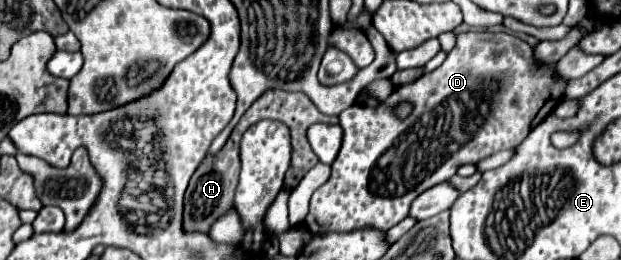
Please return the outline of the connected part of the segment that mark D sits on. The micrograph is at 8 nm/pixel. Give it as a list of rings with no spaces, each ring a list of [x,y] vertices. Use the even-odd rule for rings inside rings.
[[[460,33],[456,37],[456,47],[448,53],[446,61],[432,73],[426,73],[422,75],[418,81],[410,83],[410,85],[402,85],[402,87],[396,87],[392,91],[392,95],[382,101],[382,105],[376,105],[376,107],[368,107],[368,105],[362,105],[362,103],[354,103],[352,107],[348,107],[346,111],[340,113],[340,127],[344,131],[344,141],[342,141],[342,149],[336,157],[336,161],[332,163],[332,175],[330,179],[314,191],[312,195],[312,201],[310,201],[310,213],[306,217],[306,229],[314,235],[322,235],[322,233],[346,233],[346,231],[358,231],[358,229],[364,229],[364,227],[372,227],[372,229],[378,229],[378,231],[388,231],[390,227],[394,227],[396,223],[400,223],[404,217],[408,217],[408,209],[410,209],[410,203],[426,189],[442,183],[442,181],[448,181],[452,175],[456,175],[456,169],[460,165],[466,165],[466,163],[478,163],[480,159],[484,157],[490,157],[502,149],[514,149],[516,145],[520,145],[528,133],[544,119],[550,115],[550,111],[562,101],[564,97],[564,89],[566,89],[566,83],[568,79],[562,77],[556,69],[556,63],[552,65],[538,65],[536,59],[534,59],[534,53],[532,53],[532,47],[514,37],[514,35],[508,35],[508,33]],[[400,103],[410,103],[412,105],[412,111],[408,117],[400,119],[396,117],[396,105]]]

